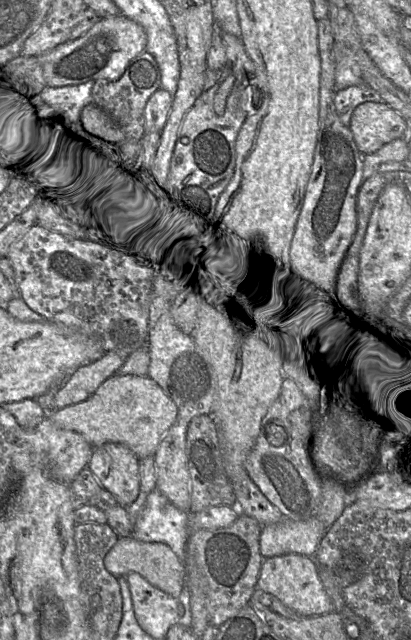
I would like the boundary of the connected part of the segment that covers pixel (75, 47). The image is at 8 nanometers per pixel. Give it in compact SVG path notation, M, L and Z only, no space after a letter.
M122 16L100 19L88 32L68 41L35 59L50 91L97 80L115 81L124 73L129 62L146 51L147 37L141 25Z

